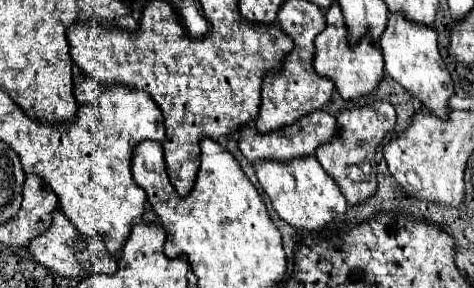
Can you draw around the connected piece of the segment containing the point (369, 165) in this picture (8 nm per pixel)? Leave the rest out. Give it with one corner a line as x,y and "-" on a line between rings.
376,100
372,104
342,110
336,114
338,130
330,142
324,146
318,146
316,158
322,164
322,168
336,180
342,194
346,196
348,204
360,204
366,198
370,198
376,190
376,146
384,140
388,132
394,130
396,114
390,100

